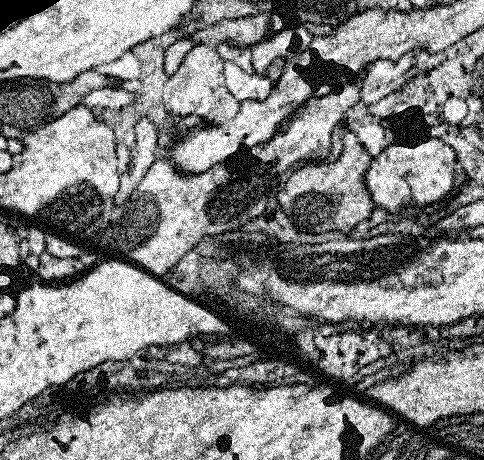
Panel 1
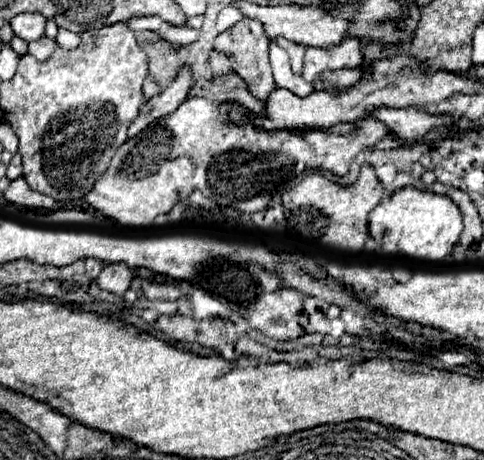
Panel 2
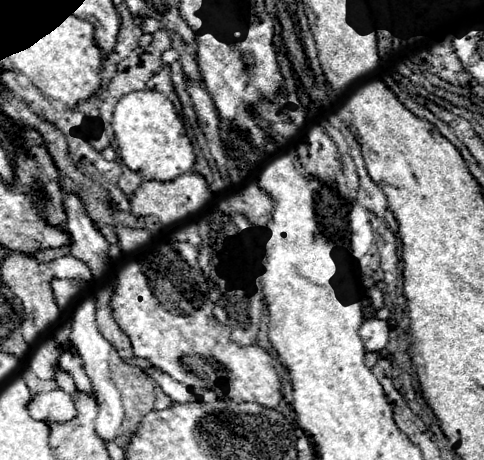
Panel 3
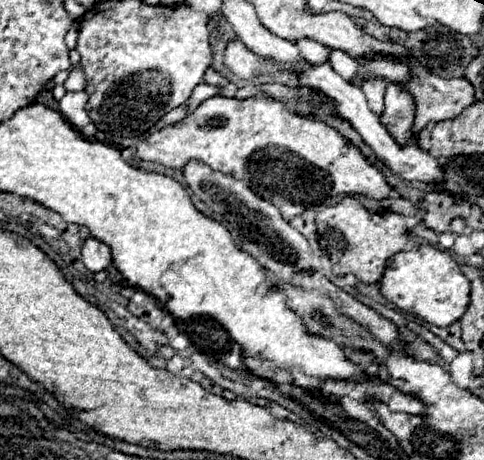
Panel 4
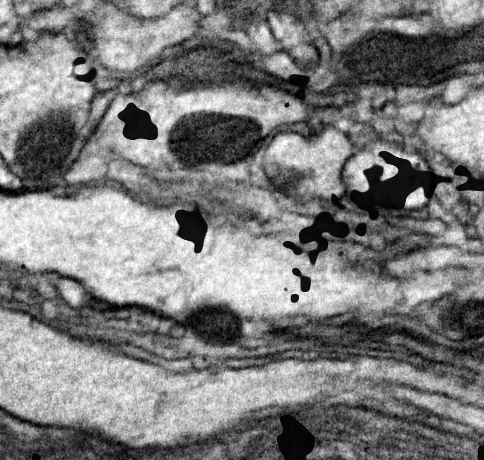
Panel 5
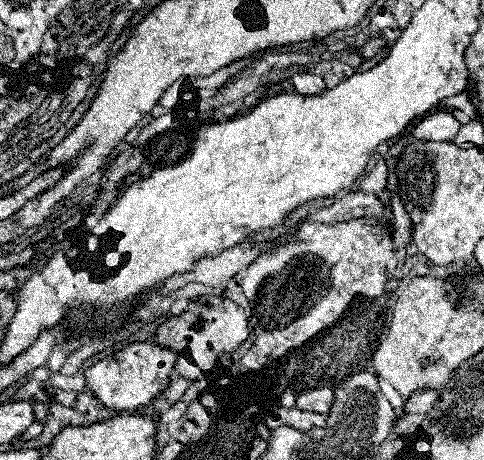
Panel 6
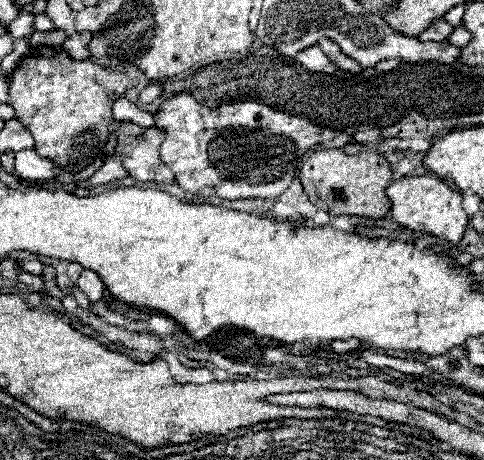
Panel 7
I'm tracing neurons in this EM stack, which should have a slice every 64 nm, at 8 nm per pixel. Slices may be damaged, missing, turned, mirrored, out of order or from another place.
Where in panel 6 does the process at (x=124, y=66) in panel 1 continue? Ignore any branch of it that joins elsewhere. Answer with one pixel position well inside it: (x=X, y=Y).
(x=424, y=401)

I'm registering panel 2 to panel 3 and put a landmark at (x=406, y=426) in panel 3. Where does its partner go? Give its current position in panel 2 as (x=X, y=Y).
(x=13, y=265)

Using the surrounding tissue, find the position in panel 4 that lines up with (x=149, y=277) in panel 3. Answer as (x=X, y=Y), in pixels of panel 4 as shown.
(x=300, y=162)

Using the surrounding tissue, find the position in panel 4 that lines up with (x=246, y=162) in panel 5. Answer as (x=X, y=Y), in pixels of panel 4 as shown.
(x=305, y=210)

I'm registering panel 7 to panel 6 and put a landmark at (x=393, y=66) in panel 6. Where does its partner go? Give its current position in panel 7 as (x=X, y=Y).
(x=23, y=241)

